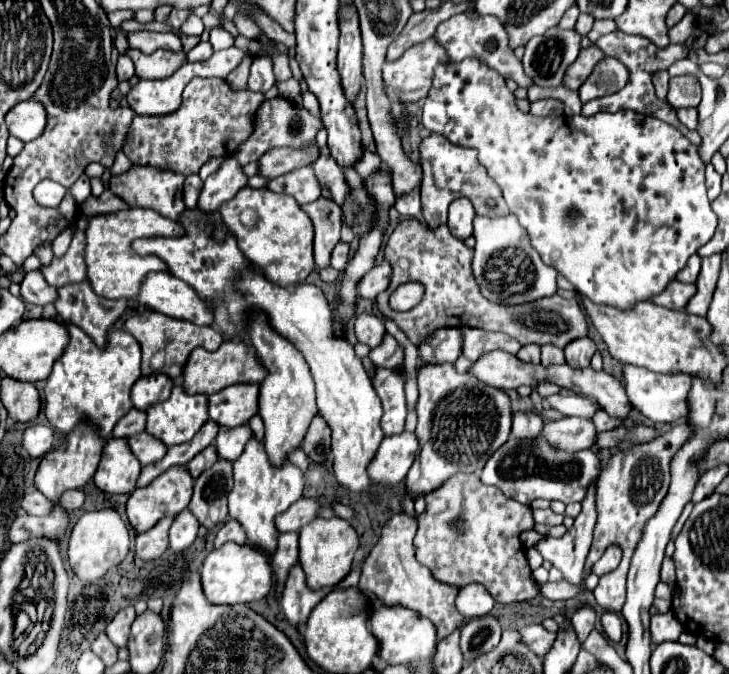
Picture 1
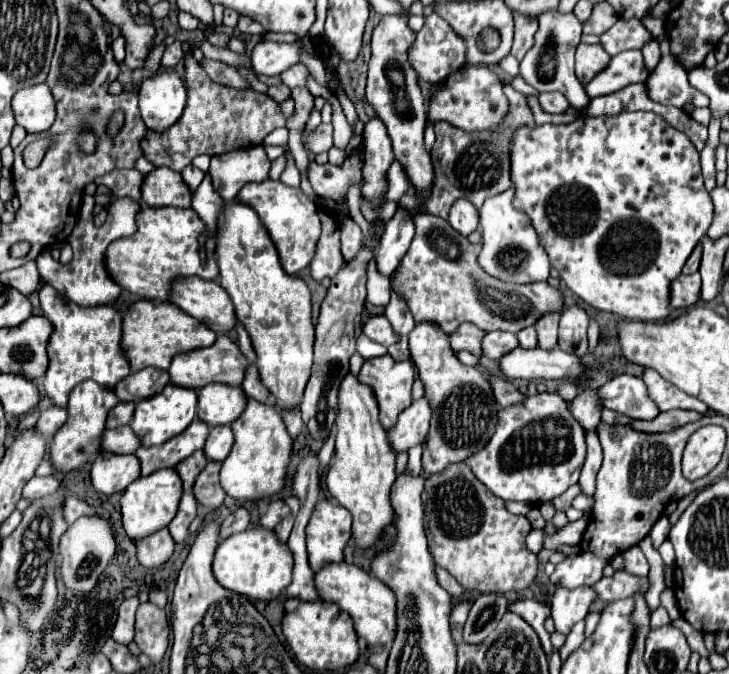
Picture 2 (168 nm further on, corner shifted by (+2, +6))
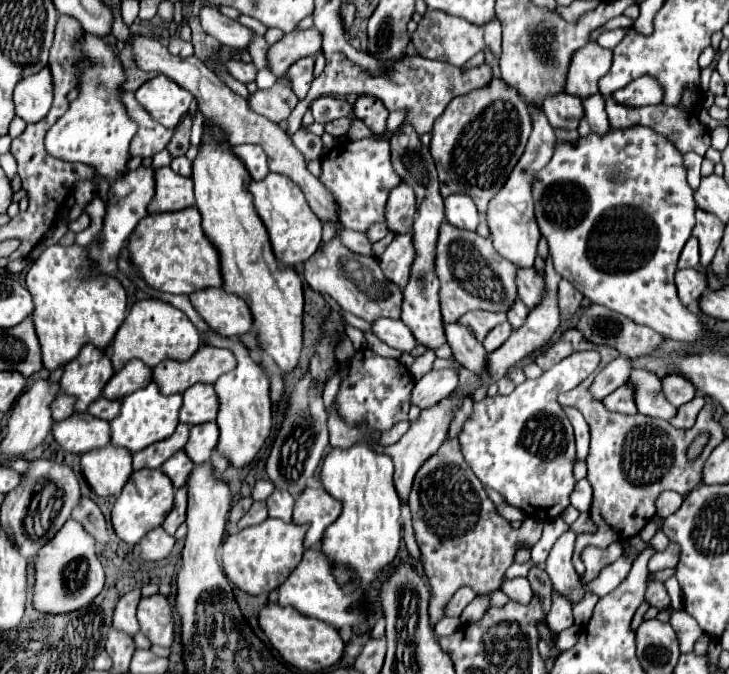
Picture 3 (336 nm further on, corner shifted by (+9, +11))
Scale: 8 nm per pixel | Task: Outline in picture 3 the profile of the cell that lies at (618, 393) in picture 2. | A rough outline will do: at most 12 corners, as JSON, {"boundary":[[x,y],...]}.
{"boundary":[[632,371],[640,415],[674,417],[676,407],[660,393],[658,375]]}

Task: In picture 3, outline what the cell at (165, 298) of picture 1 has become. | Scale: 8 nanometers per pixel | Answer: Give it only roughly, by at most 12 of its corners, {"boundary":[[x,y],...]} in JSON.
{"boundary":[[222,287],[198,289],[192,307],[218,333],[252,329],[244,299]]}

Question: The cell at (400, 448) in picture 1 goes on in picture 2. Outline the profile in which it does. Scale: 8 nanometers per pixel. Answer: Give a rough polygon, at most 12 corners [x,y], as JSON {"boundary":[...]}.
{"boundary":[[423,396],[399,414],[387,436],[395,452],[423,442],[431,404]]}

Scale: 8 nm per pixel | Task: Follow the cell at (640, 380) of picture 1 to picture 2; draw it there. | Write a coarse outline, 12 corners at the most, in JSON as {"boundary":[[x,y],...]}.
{"boundary":[[645,370],[649,396],[663,412],[685,408],[705,414],[705,402],[685,394],[655,370]]}

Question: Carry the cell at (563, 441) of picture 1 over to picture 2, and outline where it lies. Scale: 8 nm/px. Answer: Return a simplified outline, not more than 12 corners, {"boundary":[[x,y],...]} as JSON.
{"boundary":[[585,390],[569,404],[585,430],[597,428],[603,404],[597,390]]}

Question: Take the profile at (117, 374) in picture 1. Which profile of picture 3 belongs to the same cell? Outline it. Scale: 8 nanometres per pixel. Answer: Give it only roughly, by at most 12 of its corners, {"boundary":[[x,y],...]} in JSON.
{"boundary":[[50,245],[28,269],[32,321],[52,373],[106,351],[126,293],[86,249]]}

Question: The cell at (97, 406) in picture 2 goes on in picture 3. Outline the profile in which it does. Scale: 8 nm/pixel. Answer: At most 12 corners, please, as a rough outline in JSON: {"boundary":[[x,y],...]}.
{"boundary":[[92,345],[64,367],[60,391],[86,413],[114,369]]}

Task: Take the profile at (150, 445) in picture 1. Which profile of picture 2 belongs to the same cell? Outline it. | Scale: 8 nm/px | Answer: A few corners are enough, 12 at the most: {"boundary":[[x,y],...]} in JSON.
{"boundary":[[129,426],[103,432],[99,450],[133,454],[139,448]]}

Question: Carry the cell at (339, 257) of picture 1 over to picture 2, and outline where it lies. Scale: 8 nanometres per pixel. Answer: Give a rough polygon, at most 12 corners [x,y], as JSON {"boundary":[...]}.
{"boundary":[[355,220],[341,222],[341,252],[347,260],[363,246],[363,234]]}

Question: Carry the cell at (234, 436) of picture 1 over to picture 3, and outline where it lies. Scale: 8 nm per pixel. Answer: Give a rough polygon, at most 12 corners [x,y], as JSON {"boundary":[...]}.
{"boundary":[[216,421],[190,427],[184,451],[196,465],[218,445]]}

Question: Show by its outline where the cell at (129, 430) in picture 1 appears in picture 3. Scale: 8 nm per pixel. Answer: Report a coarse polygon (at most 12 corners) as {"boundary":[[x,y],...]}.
{"boundary":[[100,397],[88,413],[112,421],[120,413],[120,401]]}

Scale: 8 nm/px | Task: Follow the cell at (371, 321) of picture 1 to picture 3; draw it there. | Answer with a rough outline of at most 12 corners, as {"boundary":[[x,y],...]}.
{"boundary":[[382,317],[372,333],[386,345],[410,353],[416,347],[400,319]]}

